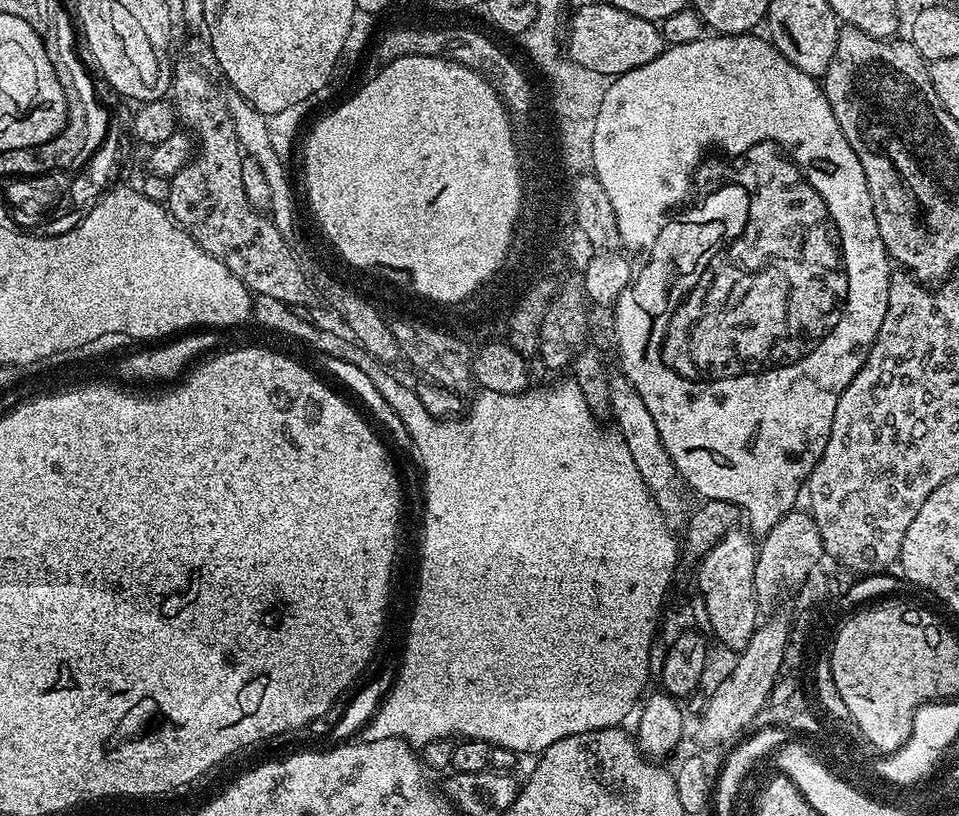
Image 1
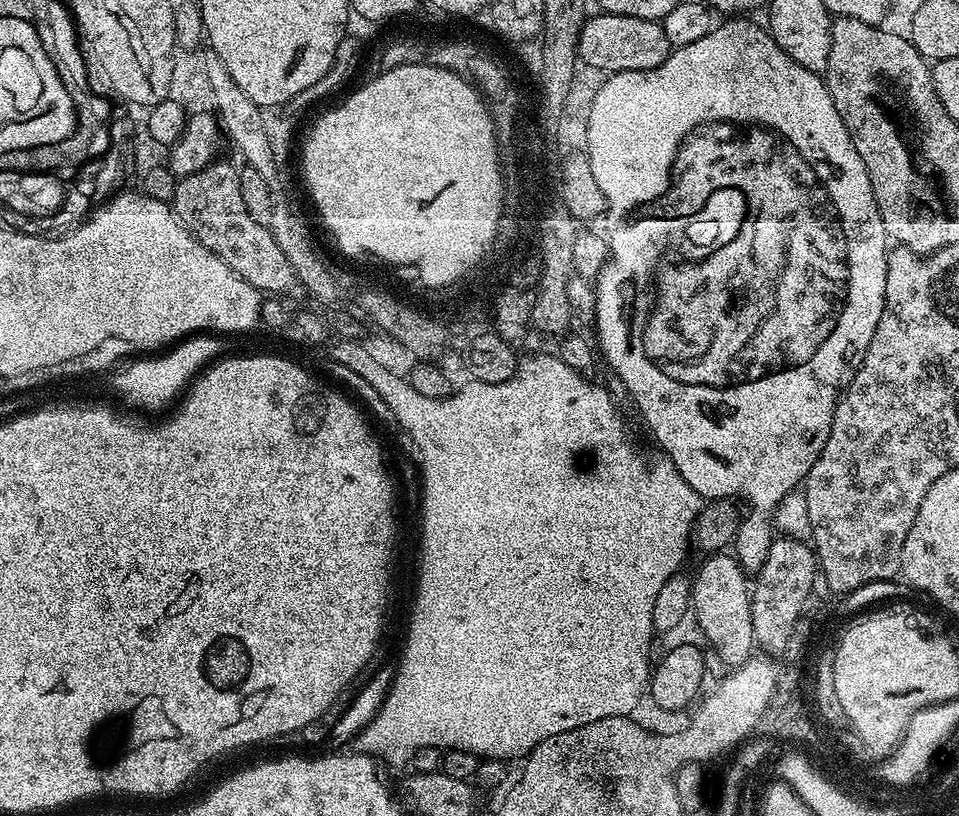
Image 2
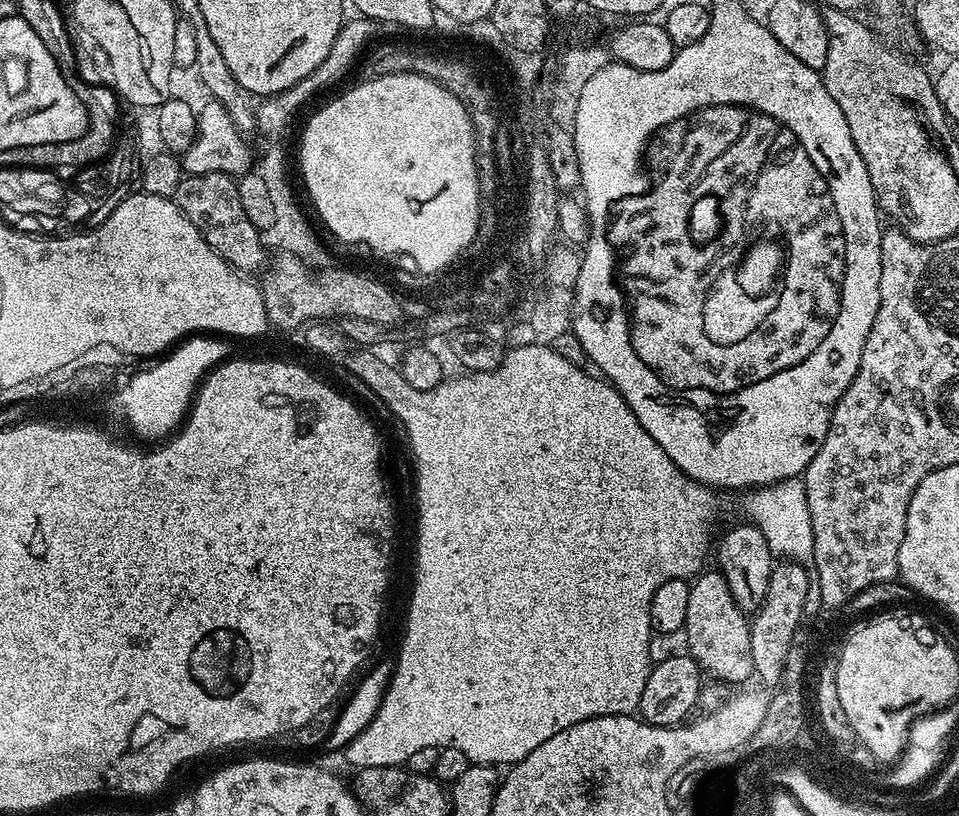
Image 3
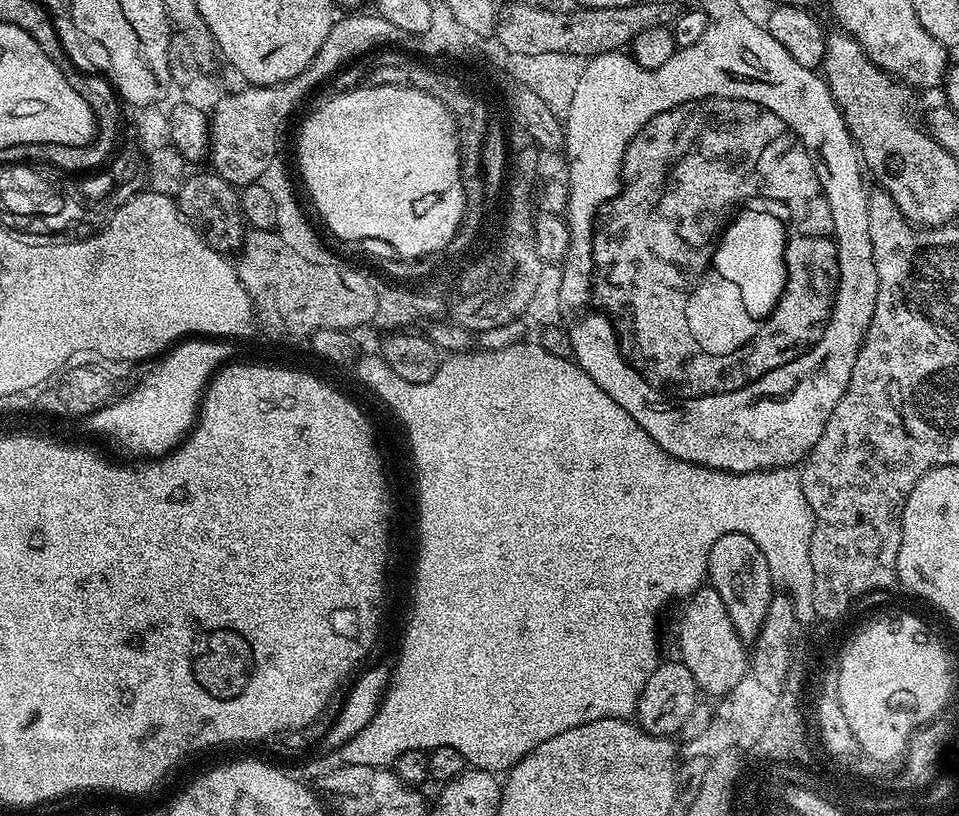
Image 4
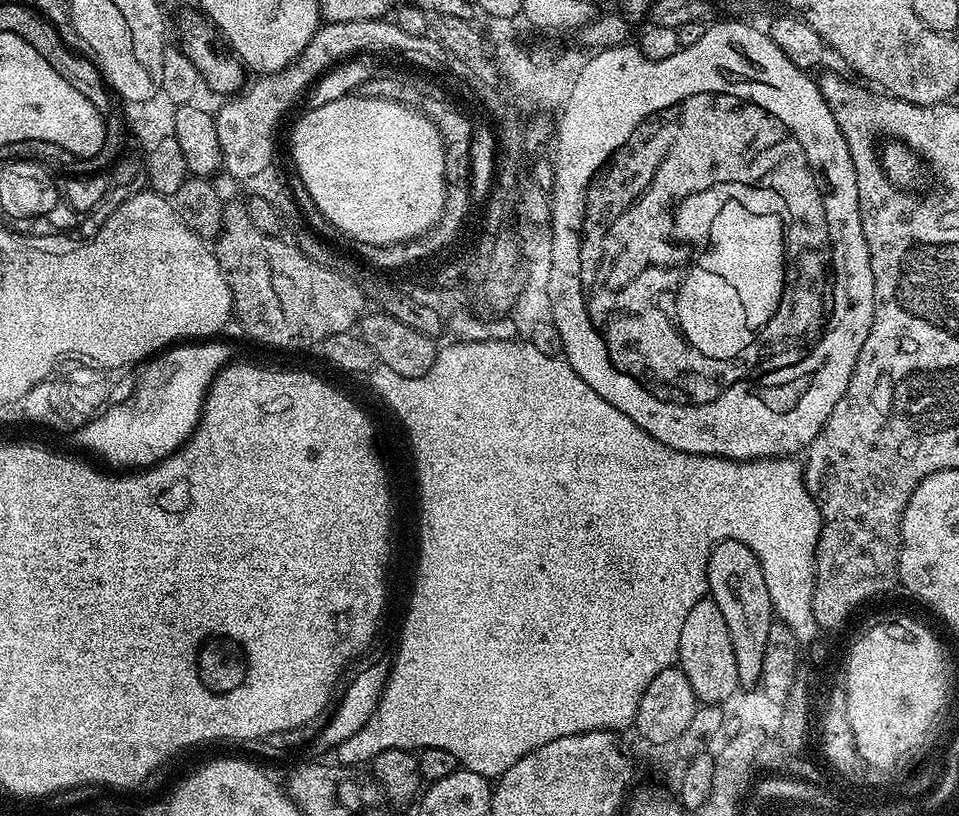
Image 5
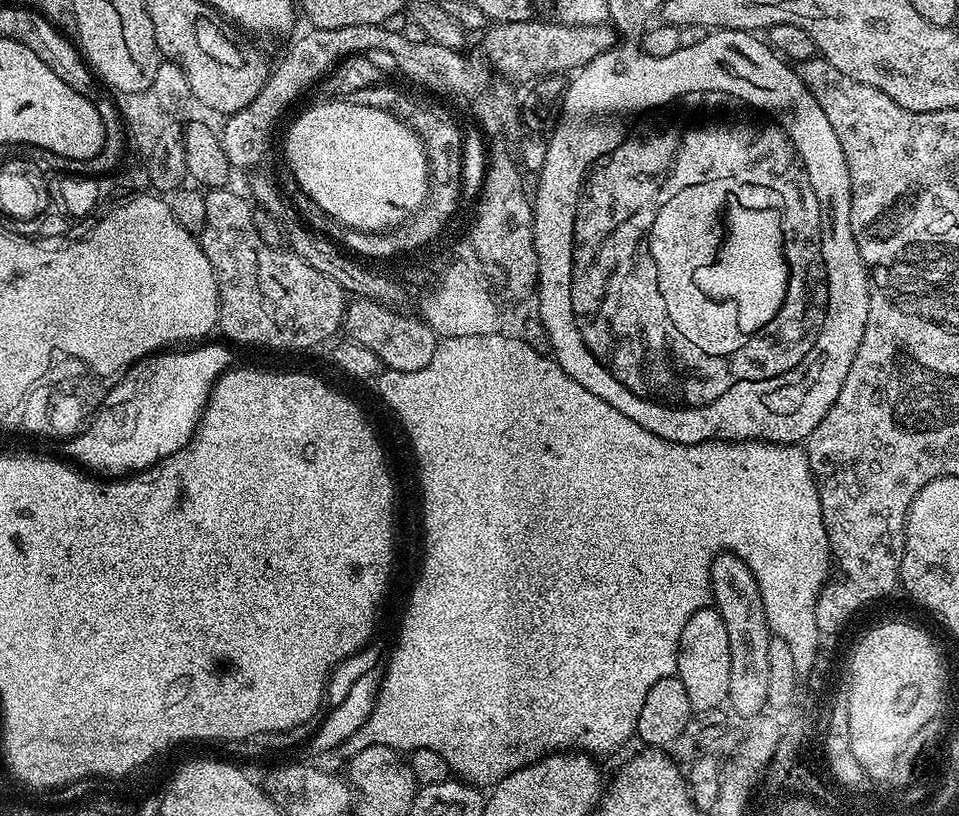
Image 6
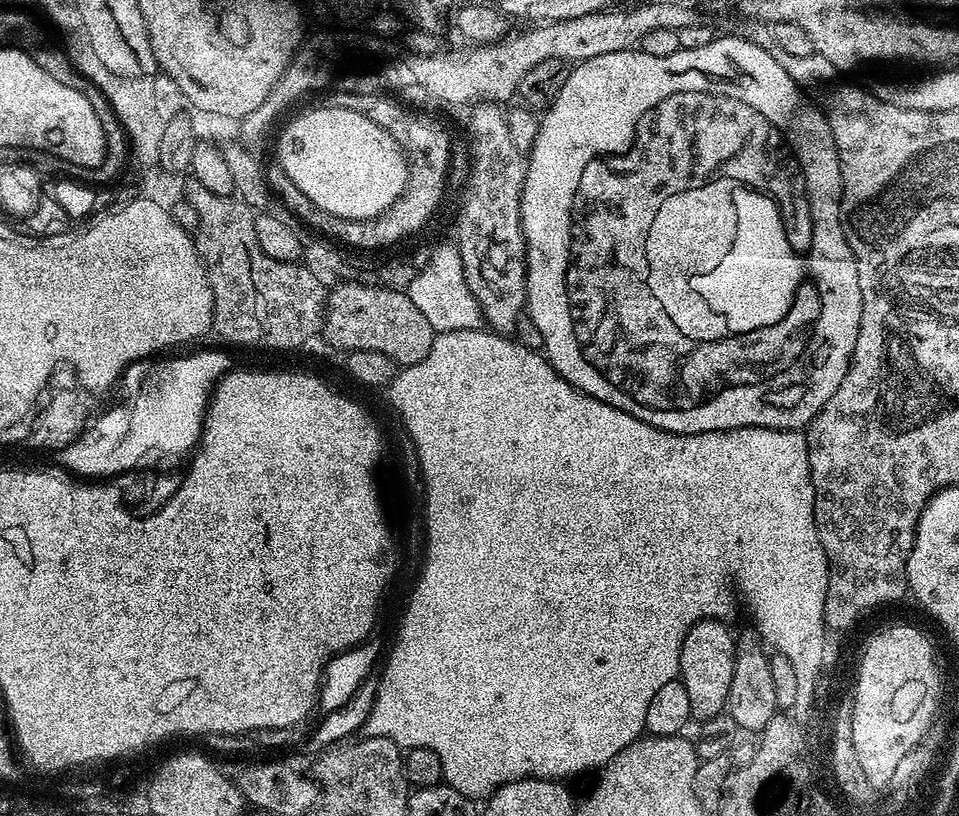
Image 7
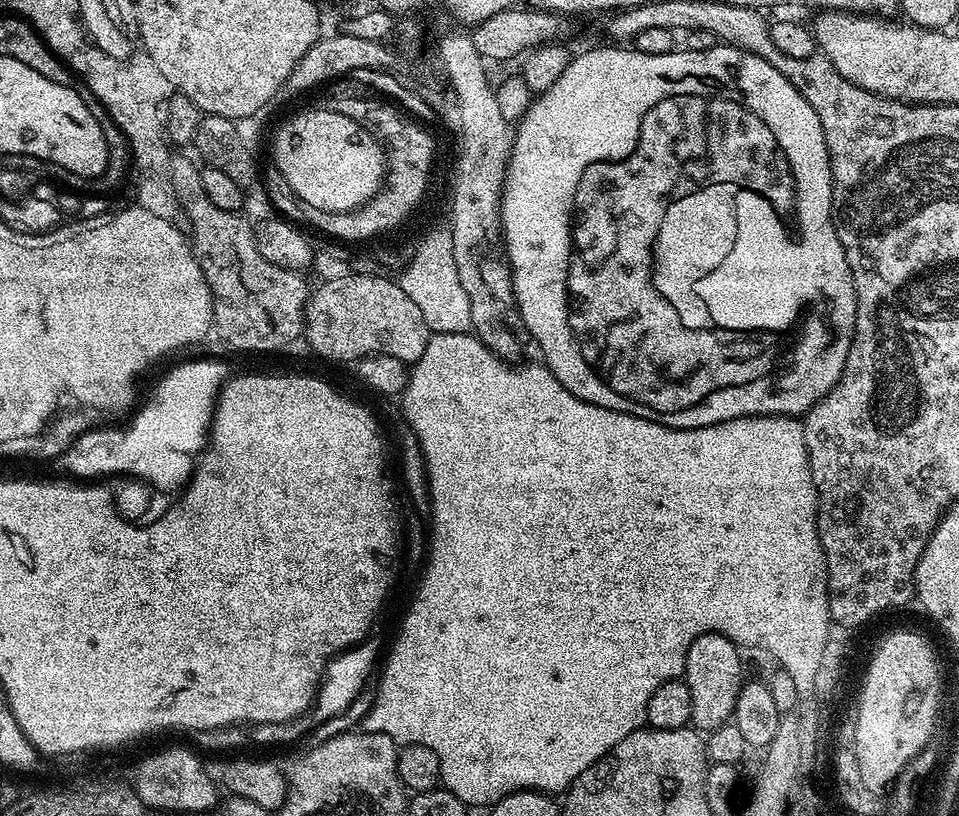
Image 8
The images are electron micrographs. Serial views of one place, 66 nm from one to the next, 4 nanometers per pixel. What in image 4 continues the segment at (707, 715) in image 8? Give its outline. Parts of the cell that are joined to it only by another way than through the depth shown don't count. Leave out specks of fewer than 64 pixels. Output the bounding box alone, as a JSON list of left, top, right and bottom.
[679,586,750,698]

